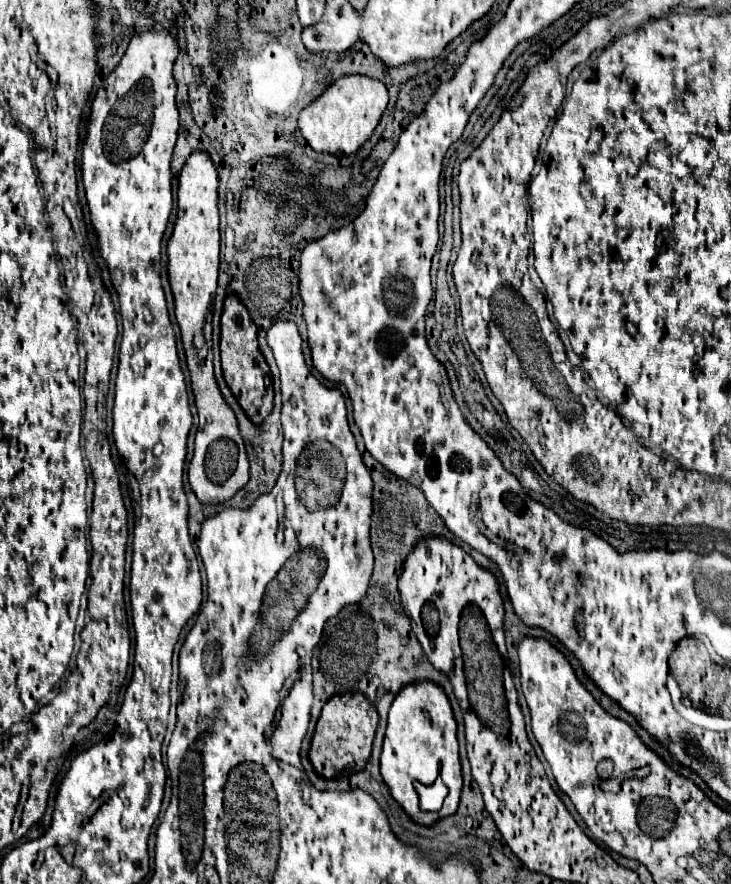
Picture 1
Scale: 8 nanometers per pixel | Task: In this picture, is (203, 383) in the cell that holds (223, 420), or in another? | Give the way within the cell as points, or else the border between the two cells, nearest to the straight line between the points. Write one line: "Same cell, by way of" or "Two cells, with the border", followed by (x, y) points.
Same cell, by way of (206, 403)

